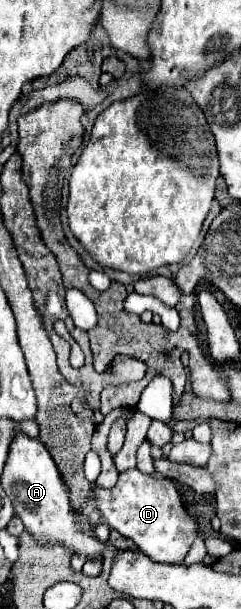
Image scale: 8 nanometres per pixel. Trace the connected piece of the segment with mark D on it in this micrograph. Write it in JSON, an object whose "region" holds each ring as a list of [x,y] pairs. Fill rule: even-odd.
{"region":[[[139,469],[119,473],[119,481],[111,489],[95,487],[97,509],[103,521],[131,539],[147,557],[159,563],[183,563],[193,539],[197,537],[197,523],[187,515],[175,485],[169,479],[145,475]]]}

